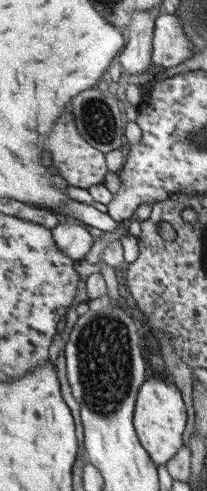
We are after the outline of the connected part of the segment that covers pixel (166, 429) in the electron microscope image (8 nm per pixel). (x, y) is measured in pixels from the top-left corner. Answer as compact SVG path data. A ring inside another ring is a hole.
M153 374L139 390L139 410L134 410L135 424L139 426L138 438L143 438L143 446L154 459L155 464L167 464L183 446L183 432L187 424L187 410L181 400L181 392L175 384L159 380L159 376Z

